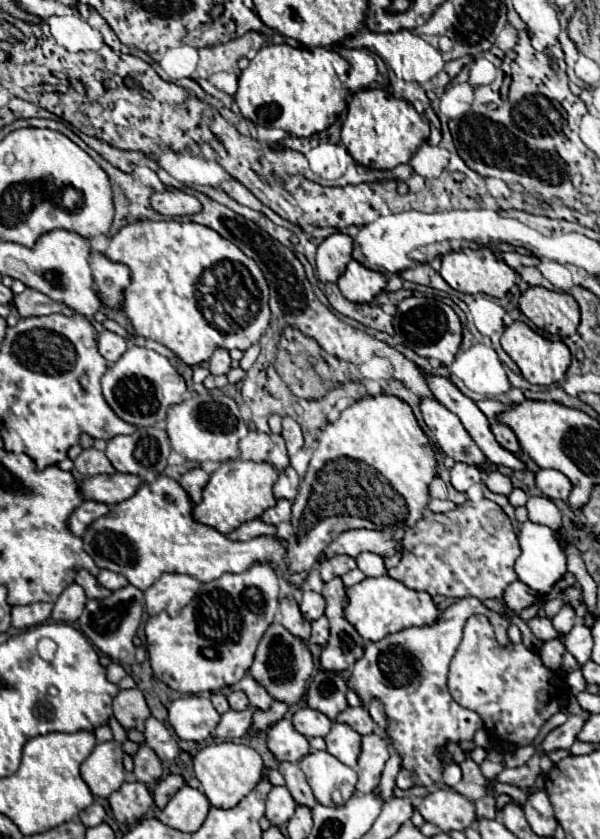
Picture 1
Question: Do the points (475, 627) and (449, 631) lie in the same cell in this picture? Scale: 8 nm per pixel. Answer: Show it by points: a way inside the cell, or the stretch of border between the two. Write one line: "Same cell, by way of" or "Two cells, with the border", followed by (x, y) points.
Two cells, with the border (447, 686), (449, 665), (462, 641), (463, 629), (467, 619), (476, 614), (485, 615), (494, 628), (494, 634), (500, 647), (505, 647), (510, 642)

